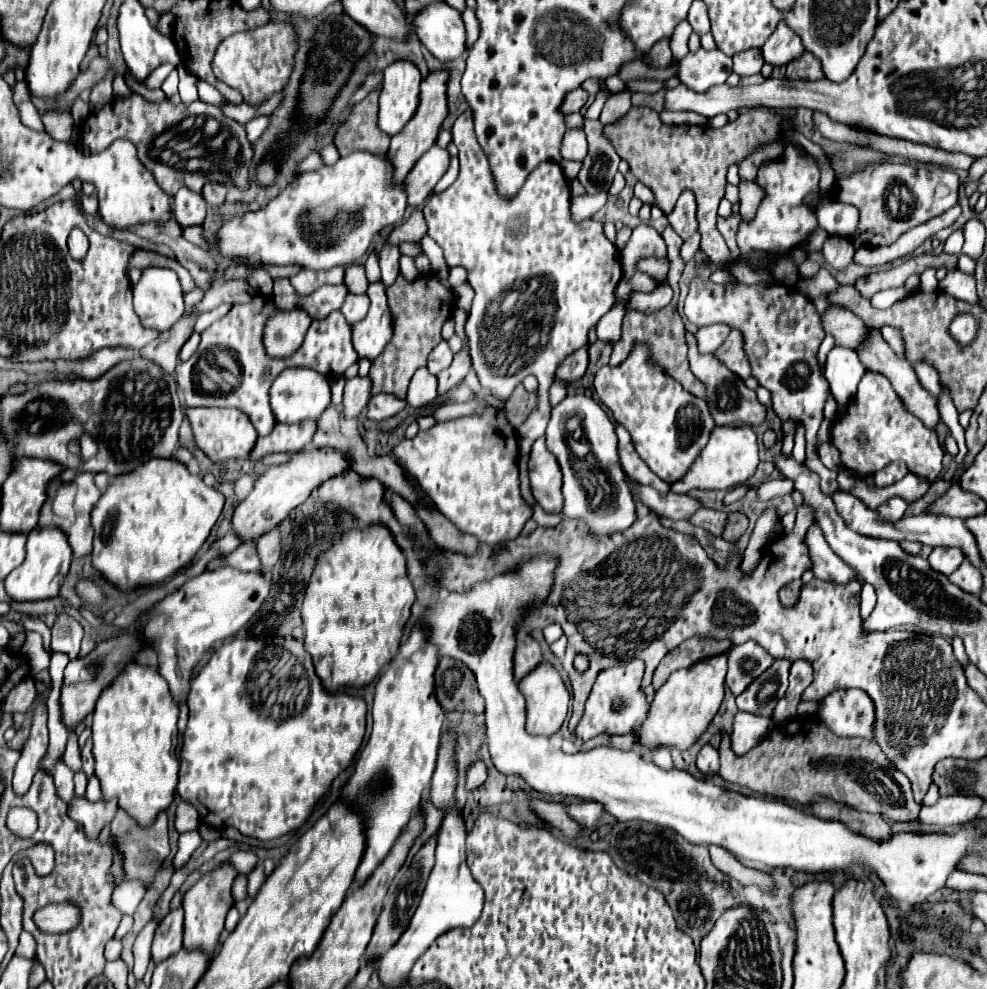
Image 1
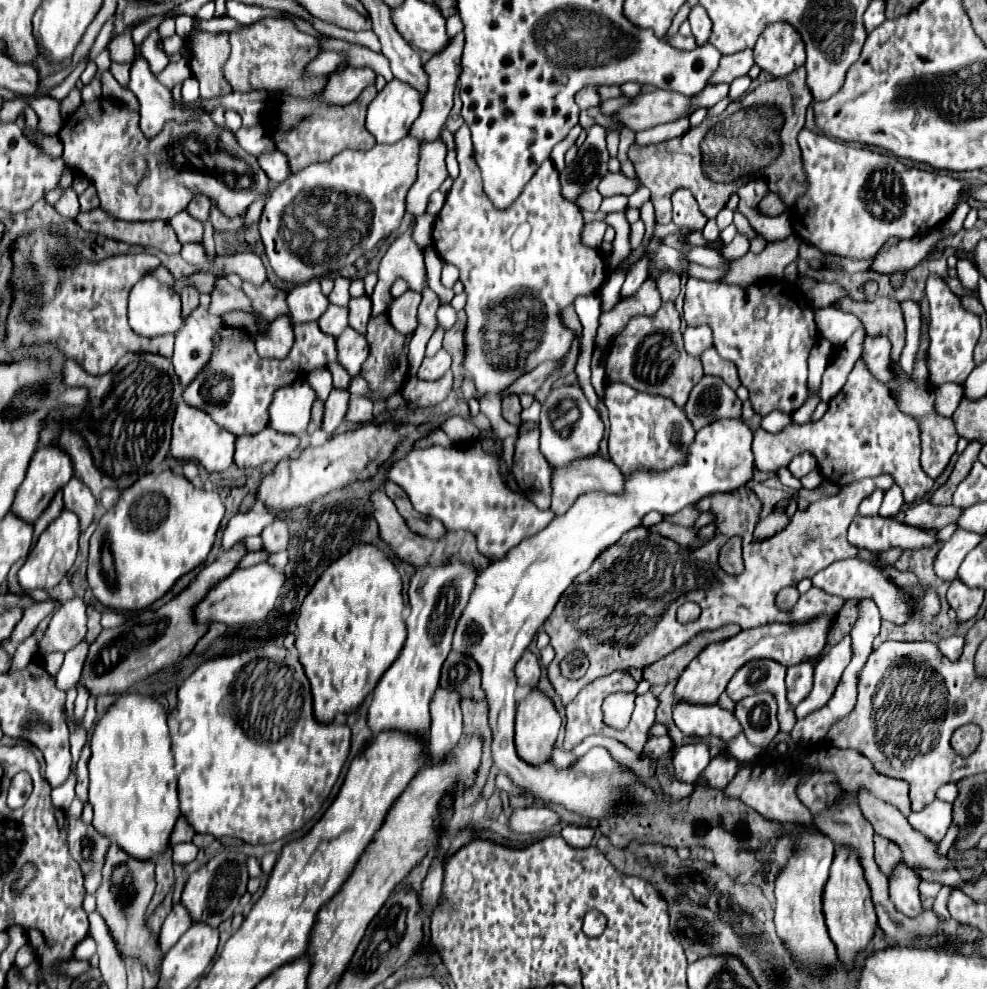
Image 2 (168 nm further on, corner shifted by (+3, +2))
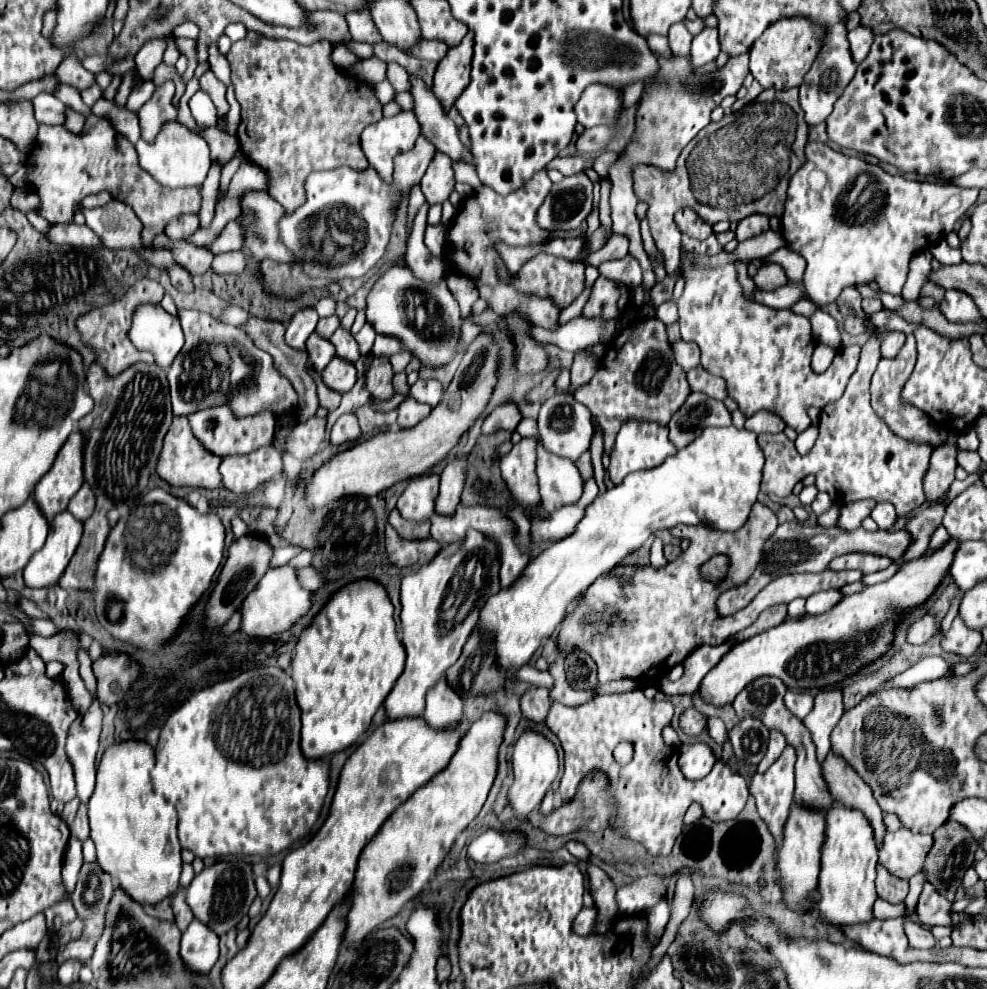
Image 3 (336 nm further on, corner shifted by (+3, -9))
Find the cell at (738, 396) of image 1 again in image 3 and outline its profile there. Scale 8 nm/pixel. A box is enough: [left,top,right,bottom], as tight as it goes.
[668,391,732,449]

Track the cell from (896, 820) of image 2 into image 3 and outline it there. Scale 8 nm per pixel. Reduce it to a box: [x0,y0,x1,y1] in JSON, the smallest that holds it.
[822,753,886,847]

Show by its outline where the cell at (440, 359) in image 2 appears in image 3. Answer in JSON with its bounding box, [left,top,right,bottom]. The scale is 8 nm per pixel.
[410,379,442,405]

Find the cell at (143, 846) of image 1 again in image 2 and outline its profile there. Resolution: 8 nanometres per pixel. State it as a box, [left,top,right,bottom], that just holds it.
[98,844,164,972]

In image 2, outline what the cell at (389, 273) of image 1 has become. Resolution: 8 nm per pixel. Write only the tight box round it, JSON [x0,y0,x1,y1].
[370,220,426,316]

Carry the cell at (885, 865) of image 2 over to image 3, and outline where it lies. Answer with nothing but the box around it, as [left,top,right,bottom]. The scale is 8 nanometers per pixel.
[876,863,908,903]

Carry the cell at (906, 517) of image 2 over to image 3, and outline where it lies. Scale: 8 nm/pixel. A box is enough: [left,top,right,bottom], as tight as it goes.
[718,523,914,615]

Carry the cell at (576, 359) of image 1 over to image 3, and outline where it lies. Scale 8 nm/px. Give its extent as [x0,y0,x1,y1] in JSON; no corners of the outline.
[482,401,522,433]

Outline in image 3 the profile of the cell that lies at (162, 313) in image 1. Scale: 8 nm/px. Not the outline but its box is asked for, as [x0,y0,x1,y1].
[128,303,184,369]

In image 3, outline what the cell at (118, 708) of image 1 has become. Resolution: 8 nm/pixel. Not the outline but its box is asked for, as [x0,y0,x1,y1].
[88,741,182,903]

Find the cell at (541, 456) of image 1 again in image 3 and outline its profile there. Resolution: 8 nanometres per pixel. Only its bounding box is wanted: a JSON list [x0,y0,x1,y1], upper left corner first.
[500,439,542,511]

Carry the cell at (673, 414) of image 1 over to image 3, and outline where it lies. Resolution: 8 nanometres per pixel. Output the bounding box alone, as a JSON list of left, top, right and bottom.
[608,419,678,483]

